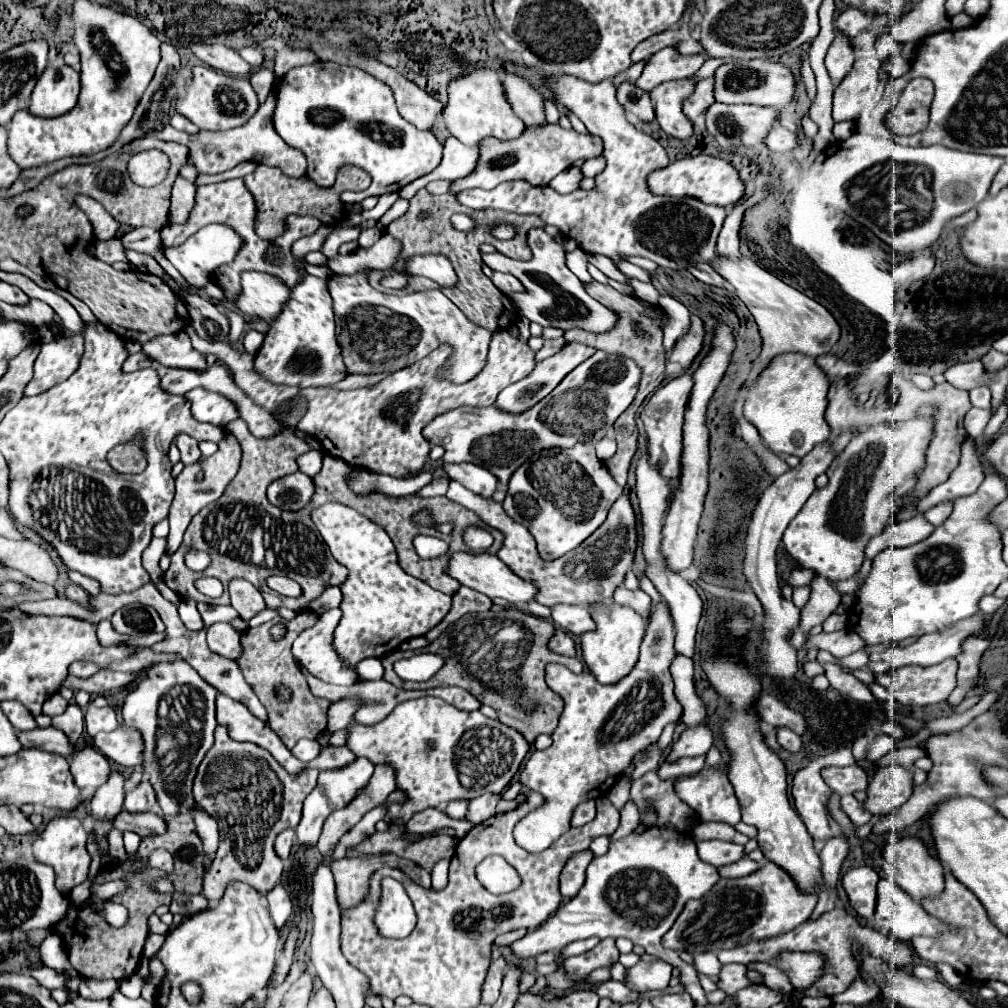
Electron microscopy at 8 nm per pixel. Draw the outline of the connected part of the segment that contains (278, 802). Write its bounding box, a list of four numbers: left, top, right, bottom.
[193,726,317,908]

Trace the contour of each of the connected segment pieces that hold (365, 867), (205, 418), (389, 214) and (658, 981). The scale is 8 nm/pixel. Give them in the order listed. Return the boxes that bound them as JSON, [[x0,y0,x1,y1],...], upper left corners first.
[[331,858,382,910],[185,388,239,428],[375,198,409,230],[627,960,673,992]]

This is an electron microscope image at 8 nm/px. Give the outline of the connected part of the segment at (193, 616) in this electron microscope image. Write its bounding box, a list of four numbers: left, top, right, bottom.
[179,599,201,626]

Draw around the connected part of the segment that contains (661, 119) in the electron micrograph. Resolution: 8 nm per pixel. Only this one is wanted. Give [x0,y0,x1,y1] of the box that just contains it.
[649,78,695,140]

